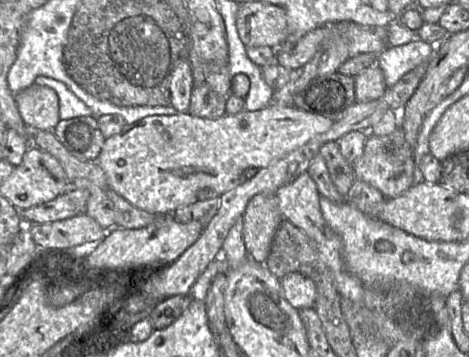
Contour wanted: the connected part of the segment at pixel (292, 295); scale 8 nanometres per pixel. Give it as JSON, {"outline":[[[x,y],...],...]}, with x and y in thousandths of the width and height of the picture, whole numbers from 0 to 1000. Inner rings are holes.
{"outline":[[[616,765],[599,784],[610,840],[633,868],[667,863],[674,843],[672,793],[640,765]]]}

